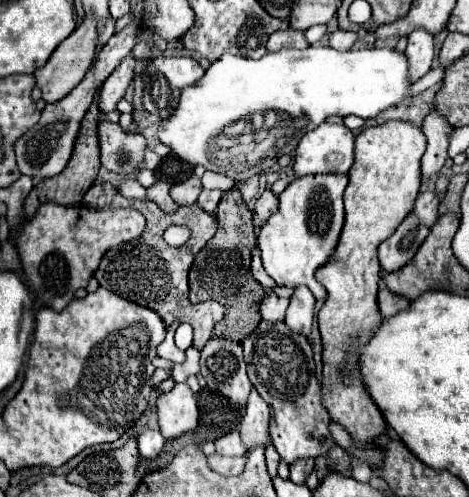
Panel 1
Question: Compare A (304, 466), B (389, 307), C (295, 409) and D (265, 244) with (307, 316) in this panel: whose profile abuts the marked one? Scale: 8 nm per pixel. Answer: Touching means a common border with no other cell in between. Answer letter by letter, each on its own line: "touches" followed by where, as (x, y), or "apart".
A: apart
B: apart
C: touches (294, 330)
D: touches (307, 288)

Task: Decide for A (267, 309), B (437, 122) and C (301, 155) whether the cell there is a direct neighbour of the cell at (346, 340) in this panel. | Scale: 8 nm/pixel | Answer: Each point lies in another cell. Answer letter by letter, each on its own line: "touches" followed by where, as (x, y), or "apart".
A: apart
B: touches (424, 152)
C: touches (353, 154)

